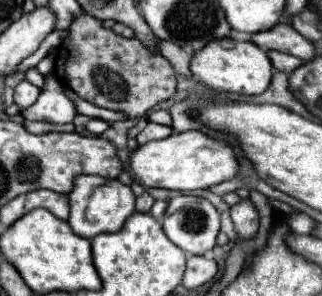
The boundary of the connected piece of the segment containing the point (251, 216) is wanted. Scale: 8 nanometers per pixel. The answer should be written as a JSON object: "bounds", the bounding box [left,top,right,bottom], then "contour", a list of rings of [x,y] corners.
{"bounds":[230,198,260,240],"contour":[[[250,198],[240,200],[236,206],[230,208],[230,216],[234,220],[236,232],[240,238],[250,240],[254,236],[254,232],[258,232],[258,224],[260,224],[260,216],[256,206],[252,204]]]}

